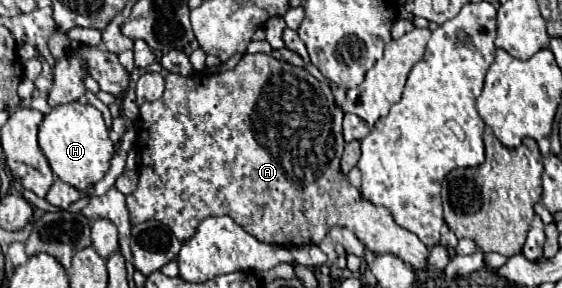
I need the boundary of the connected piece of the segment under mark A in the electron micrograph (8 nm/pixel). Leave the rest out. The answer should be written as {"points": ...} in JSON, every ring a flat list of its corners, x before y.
{"points":[[254,53,254,55,244,55,240,59,240,63,234,69,228,69,224,73,202,73,202,75,176,75,176,73,168,73,166,75,166,89,164,95,158,101,152,103,144,103,140,107,140,127,138,127,138,139,142,139,142,143,146,145,148,153,150,153,150,161,148,165,140,167,140,183,136,187,134,193,130,193,126,197,128,209,130,209,130,223,138,225,150,219,156,219,164,225,168,225,172,229,172,233,180,239,186,241,194,235,198,223,210,215,228,215,232,217,244,231,248,231,250,235,254,235,256,239,264,241,264,243,272,243,272,245,284,245,284,247,302,247,302,245,318,245,326,233,330,231,330,227,338,225,338,227,346,227,350,229,360,243,374,255,396,255,400,261,404,261,406,265,410,265,416,271,422,271,428,267,428,247,410,231,402,229,400,225,394,223,392,215,388,213,388,209,384,207,376,207,370,201,366,201,362,197,362,193,352,187,346,179,346,175,340,171,340,157,342,157,342,149,344,149,344,137,342,137,342,109,336,105,332,91,328,87,328,83,320,83,318,79,314,79,304,67,294,67,288,65,284,61,278,61,266,53]]}

